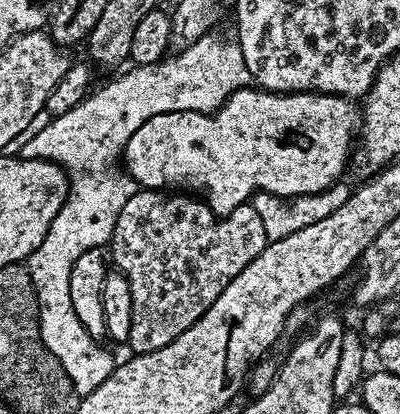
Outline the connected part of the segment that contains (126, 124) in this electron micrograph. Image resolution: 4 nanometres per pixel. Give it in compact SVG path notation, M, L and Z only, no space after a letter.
M217 34L201 36L199 42L154 65L130 69L117 74L122 76L107 81L102 88L94 87L67 114L46 119L46 124L41 129L38 127L19 149L21 159L49 160L65 169L69 178L65 205L51 230L47 230L47 238L29 255L27 267L37 295L41 337L71 378L78 397L91 394L95 386L113 373L115 359L107 349L101 348L105 346L83 330L83 322L75 315L75 306L71 306L71 266L75 266L79 254L108 245L115 222L119 222L119 210L139 190L137 181L119 167L131 134L147 118L155 118L155 114L205 110L210 107L209 92L232 94L253 84L253 75L247 70L247 62L243 62L240 46L232 39L221 41Z

